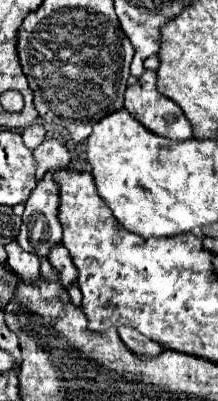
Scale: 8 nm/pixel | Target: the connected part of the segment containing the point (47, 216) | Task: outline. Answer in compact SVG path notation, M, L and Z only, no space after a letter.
M48 170L38 182L36 192L26 200L22 214L22 228L16 236L20 248L36 256L48 256L48 248L62 240L62 226L58 220L60 188L54 180L56 170Z

